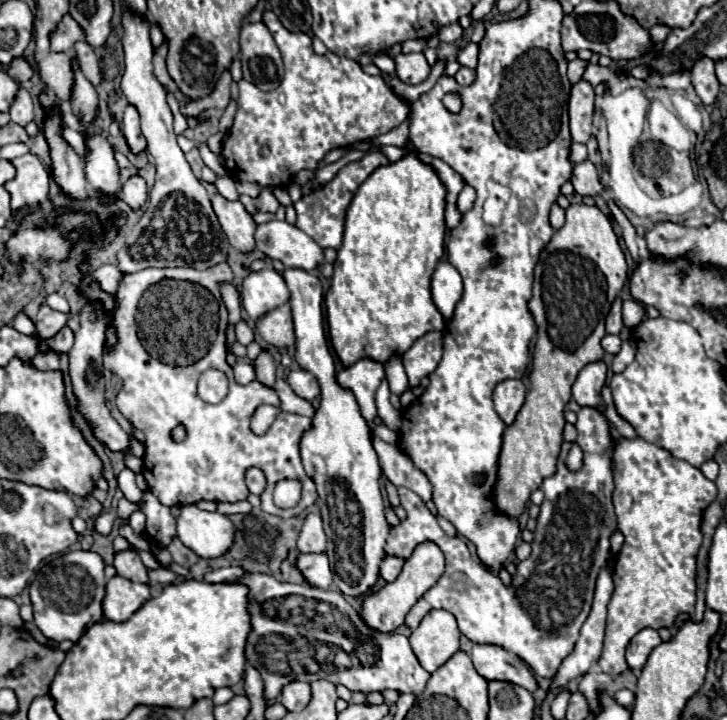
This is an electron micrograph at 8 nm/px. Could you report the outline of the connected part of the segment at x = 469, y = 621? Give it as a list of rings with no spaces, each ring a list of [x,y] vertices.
[[[584,406],[578,412],[578,420],[576,420],[574,426],[578,430],[576,444],[584,452],[582,468],[576,470],[576,472],[566,468],[566,456],[568,456],[572,444],[568,444],[568,442],[562,444],[562,452],[560,452],[560,458],[558,458],[558,470],[556,470],[554,476],[546,478],[544,484],[542,484],[542,490],[544,490],[546,498],[542,502],[542,510],[540,510],[540,516],[538,516],[538,526],[534,530],[532,554],[528,558],[528,564],[518,564],[518,576],[514,576],[512,588],[506,588],[496,574],[492,574],[488,568],[484,568],[480,564],[480,560],[476,560],[470,554],[470,550],[466,548],[466,544],[458,536],[448,537],[440,528],[434,514],[426,508],[422,498],[418,498],[412,490],[398,488],[402,506],[408,512],[408,516],[406,516],[404,522],[400,522],[400,526],[390,530],[390,536],[388,536],[388,542],[386,542],[384,549],[385,557],[408,558],[414,548],[420,542],[426,540],[430,540],[442,548],[445,556],[445,572],[442,574],[442,578],[410,608],[410,612],[406,616],[406,624],[412,630],[428,614],[428,604],[430,604],[430,608],[448,610],[450,614],[454,614],[460,632],[468,640],[478,642],[478,644],[502,646],[504,650],[520,656],[538,676],[544,676],[544,678],[554,678],[556,676],[556,670],[562,664],[562,660],[574,650],[580,628],[582,628],[584,620],[588,618],[588,612],[590,612],[590,606],[592,606],[594,582],[598,578],[600,568],[610,558],[610,536],[616,530],[616,514],[614,514],[614,506],[612,506],[614,440],[610,436],[610,424],[600,410]]]

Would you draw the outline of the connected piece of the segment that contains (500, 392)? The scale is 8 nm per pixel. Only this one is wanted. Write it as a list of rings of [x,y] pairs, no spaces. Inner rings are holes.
[[[502,380],[494,388],[494,408],[506,424],[512,424],[526,398],[526,386],[522,380]]]

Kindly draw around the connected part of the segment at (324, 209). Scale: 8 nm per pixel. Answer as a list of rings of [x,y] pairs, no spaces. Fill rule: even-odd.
[[[372,152],[366,154],[360,162],[350,162],[346,164],[328,184],[324,184],[318,190],[312,190],[308,196],[302,196],[302,200],[294,202],[296,214],[298,214],[298,222],[296,226],[300,230],[304,230],[310,238],[314,238],[314,242],[322,248],[334,248],[338,250],[342,244],[342,228],[344,228],[344,216],[346,210],[354,198],[354,190],[358,190],[358,186],[378,168],[378,166],[386,166],[390,164],[390,160],[382,154],[382,152]]]

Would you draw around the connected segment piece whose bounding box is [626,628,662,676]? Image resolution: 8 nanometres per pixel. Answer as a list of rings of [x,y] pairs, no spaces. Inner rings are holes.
[[[644,628],[640,630],[628,644],[626,648],[626,662],[628,662],[628,668],[638,676],[642,666],[646,664],[648,660],[648,654],[652,652],[652,648],[656,648],[660,644],[660,636],[654,628]]]

